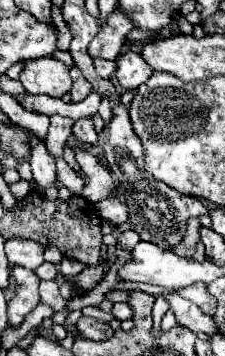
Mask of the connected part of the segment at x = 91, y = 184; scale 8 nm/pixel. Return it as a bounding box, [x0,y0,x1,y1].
[75,149,115,203]

